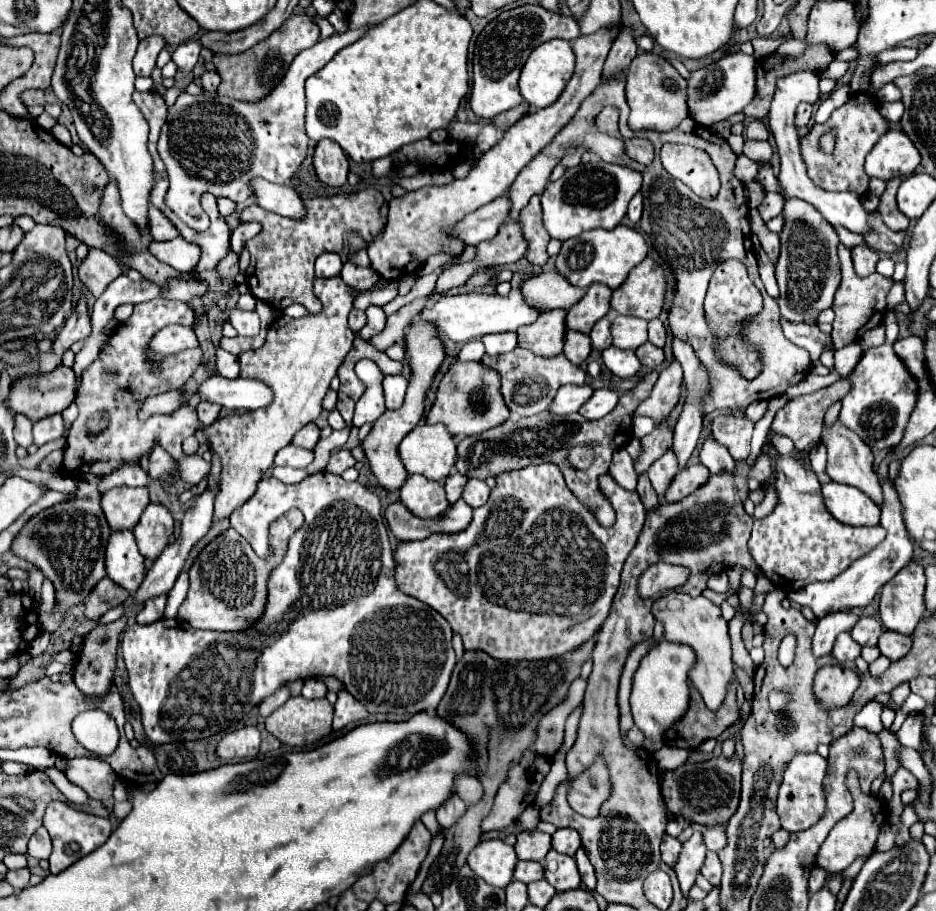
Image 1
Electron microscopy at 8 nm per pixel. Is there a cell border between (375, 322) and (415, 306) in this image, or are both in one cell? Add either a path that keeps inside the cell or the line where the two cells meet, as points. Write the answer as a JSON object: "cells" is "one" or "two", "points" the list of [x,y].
{"cells":"two","points":[[367,341],[370,337],[375,336],[375,334],[379,334],[379,332],[382,332],[385,329],[386,319],[388,318],[388,316]]}

